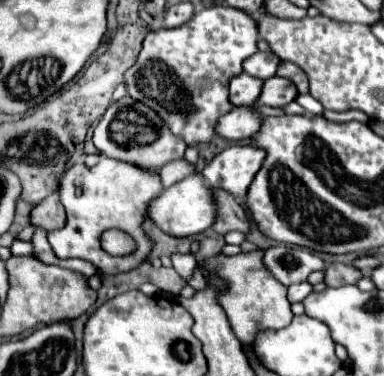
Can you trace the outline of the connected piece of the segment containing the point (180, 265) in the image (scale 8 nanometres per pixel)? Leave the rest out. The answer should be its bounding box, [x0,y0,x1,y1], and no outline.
[170,254,196,280]

